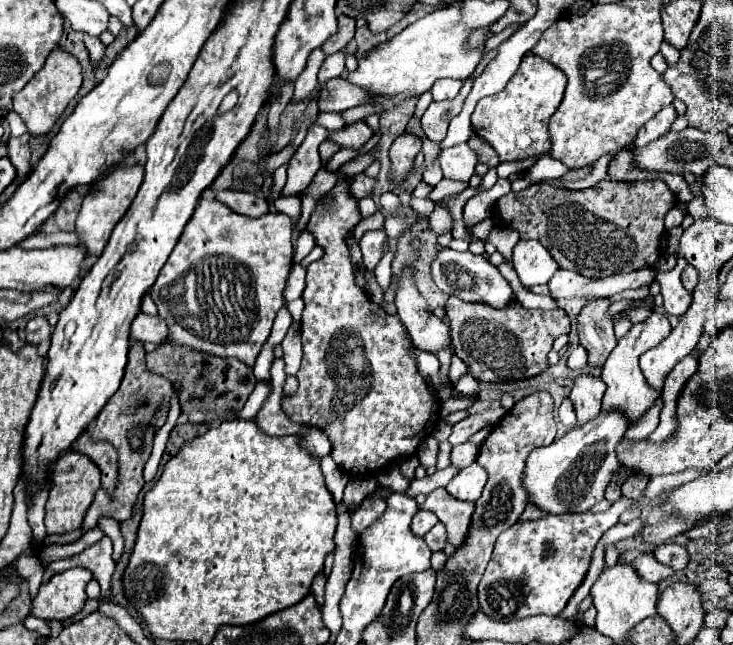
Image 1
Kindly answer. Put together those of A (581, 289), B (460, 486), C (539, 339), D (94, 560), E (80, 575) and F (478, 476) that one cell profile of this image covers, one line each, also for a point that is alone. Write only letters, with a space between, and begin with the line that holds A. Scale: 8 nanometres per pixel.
A
B F
C
D
E

